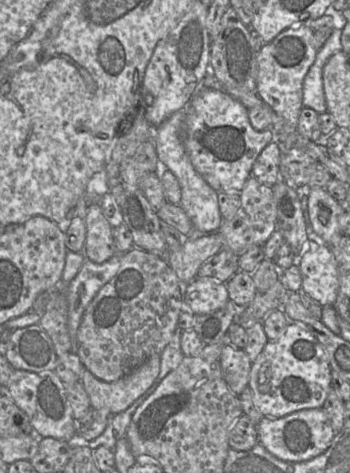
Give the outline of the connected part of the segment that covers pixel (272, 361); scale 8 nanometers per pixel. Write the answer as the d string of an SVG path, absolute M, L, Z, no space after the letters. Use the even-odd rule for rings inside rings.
M297 322L290 323L276 340L268 341L252 362L248 388L259 412L282 418L304 409L322 408L331 389L331 369L322 344Z

